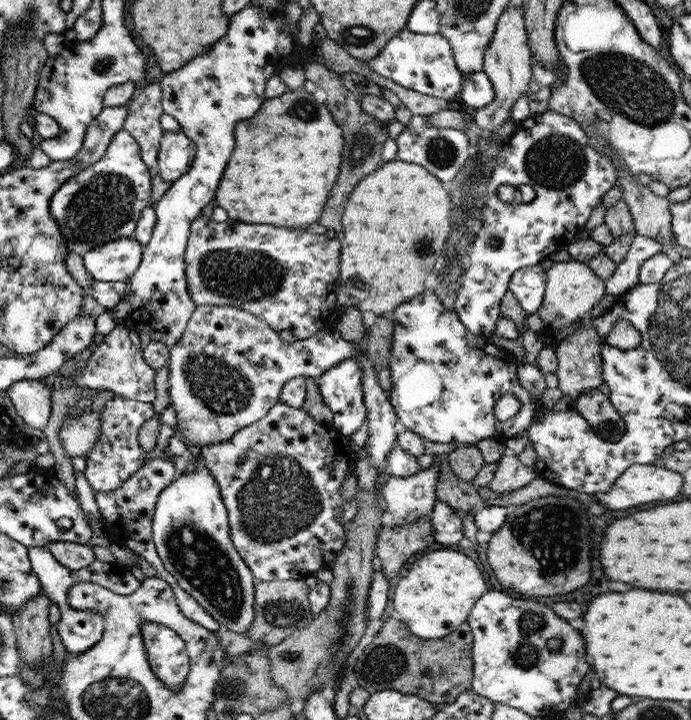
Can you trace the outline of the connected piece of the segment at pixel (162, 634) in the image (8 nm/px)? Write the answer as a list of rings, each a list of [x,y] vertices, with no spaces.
[[[144,622],[140,626],[142,632],[146,654],[150,662],[152,671],[157,678],[164,682],[170,692],[180,692],[183,683],[189,674],[189,658],[187,657],[188,649],[186,643],[174,633],[174,630],[162,626],[162,624],[154,624],[154,622]]]

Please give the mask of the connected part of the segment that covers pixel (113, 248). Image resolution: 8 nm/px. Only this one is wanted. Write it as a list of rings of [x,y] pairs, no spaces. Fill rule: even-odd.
[[[126,237],[96,247],[82,255],[85,269],[95,280],[128,281],[137,272],[144,247],[136,239]]]

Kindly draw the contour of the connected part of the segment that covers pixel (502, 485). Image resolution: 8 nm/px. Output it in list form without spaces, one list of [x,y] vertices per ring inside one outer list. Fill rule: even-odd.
[[[507,452],[497,462],[494,478],[488,483],[490,490],[498,493],[510,493],[526,486],[537,477],[535,469],[523,465],[518,455]]]

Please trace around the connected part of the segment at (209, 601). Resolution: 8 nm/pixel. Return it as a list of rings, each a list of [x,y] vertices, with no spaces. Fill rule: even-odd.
[[[200,457],[190,467],[189,472],[182,473],[160,492],[152,522],[153,541],[166,570],[177,578],[180,587],[195,598],[220,626],[226,626],[230,632],[246,635],[254,622],[256,584],[253,583],[253,574],[232,544],[227,508],[220,494],[220,486],[206,468],[205,459]]]

